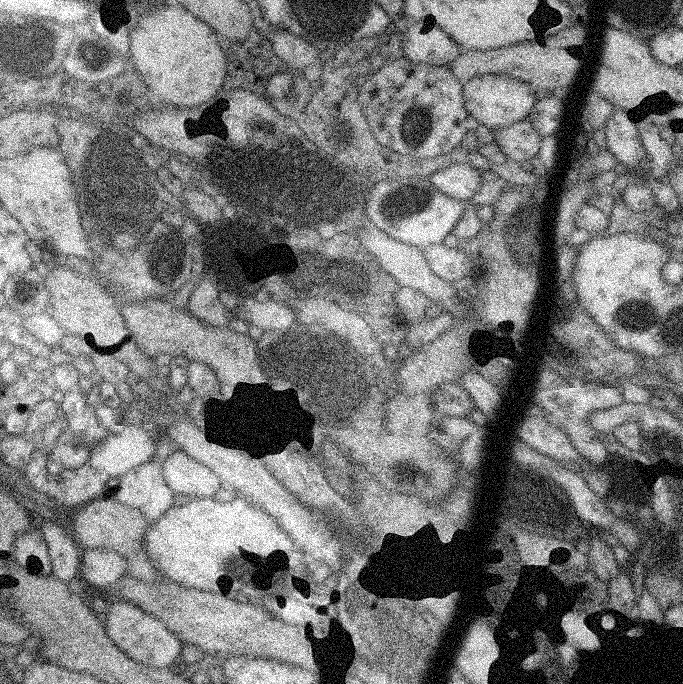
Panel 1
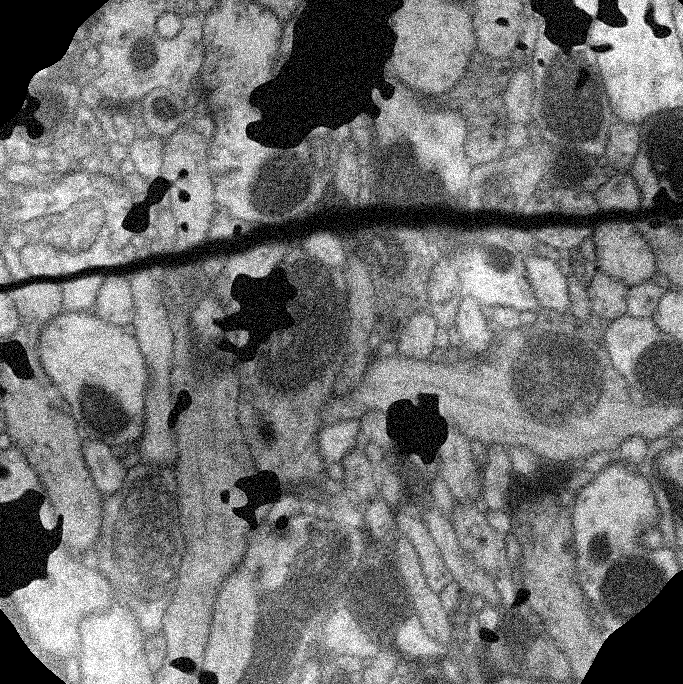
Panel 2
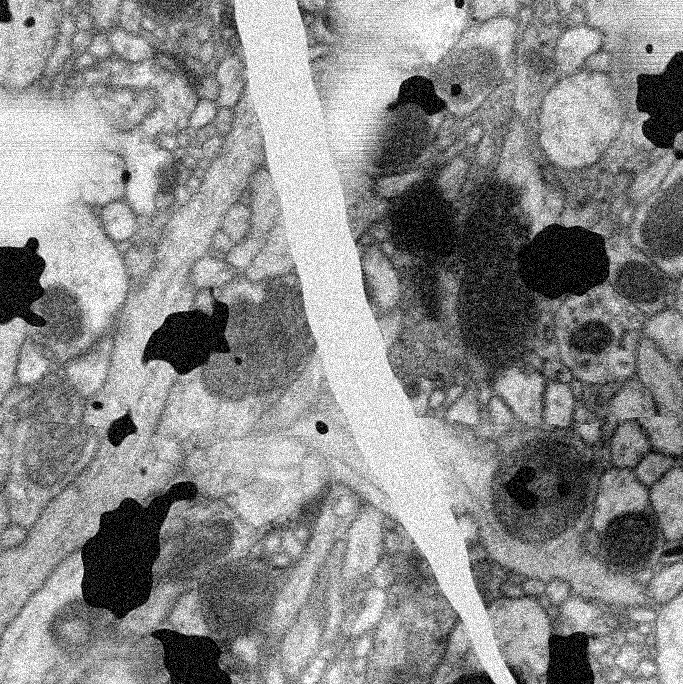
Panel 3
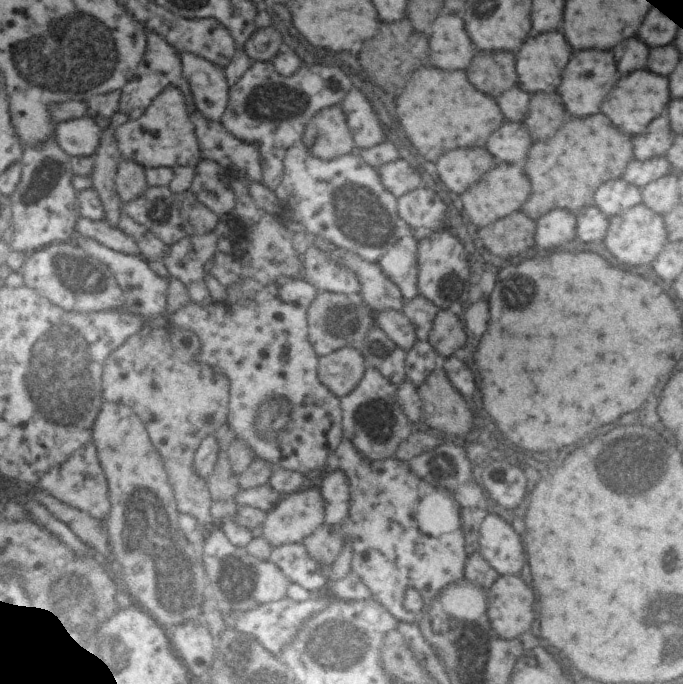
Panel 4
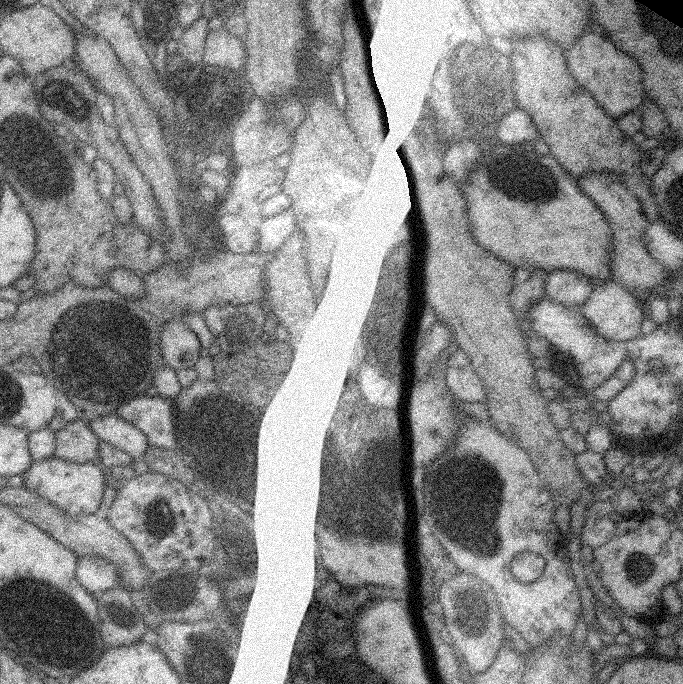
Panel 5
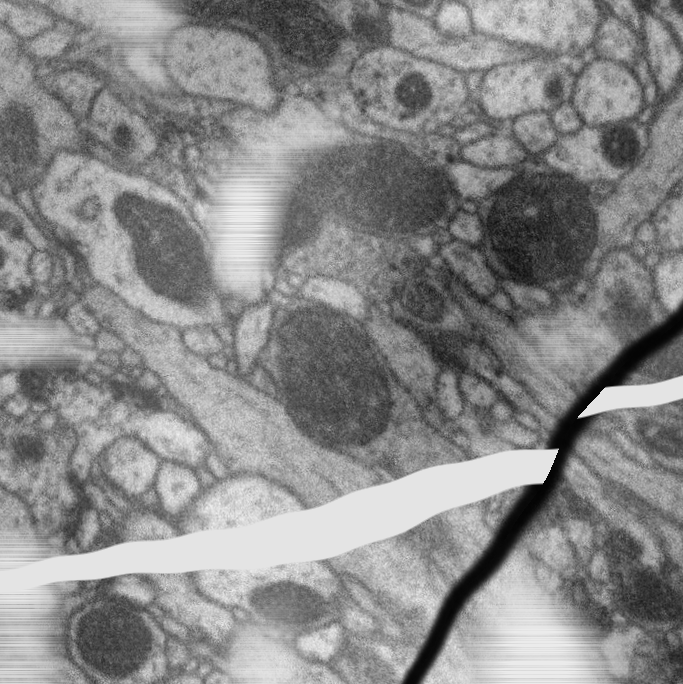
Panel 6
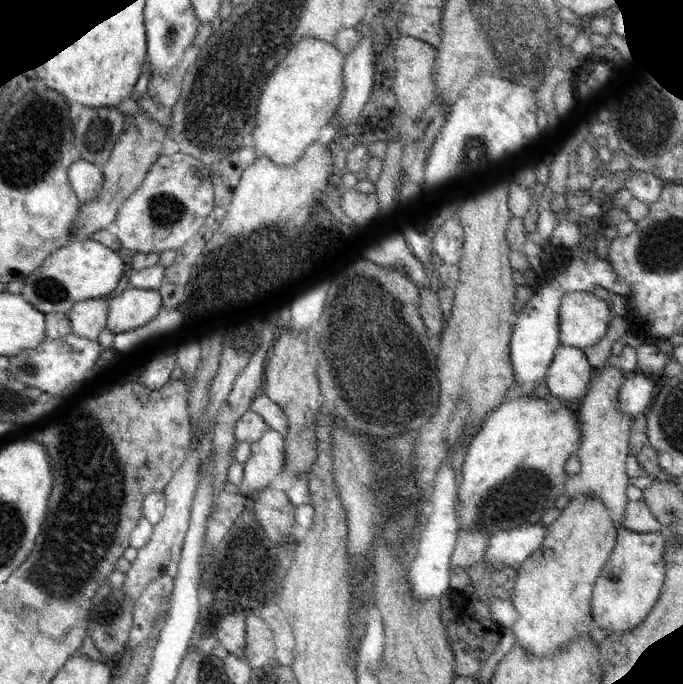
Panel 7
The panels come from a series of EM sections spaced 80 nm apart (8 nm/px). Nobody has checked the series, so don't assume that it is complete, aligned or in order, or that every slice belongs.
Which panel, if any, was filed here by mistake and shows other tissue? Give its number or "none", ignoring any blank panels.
4

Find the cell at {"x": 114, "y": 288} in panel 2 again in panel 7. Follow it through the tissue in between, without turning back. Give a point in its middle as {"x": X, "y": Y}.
{"x": 567, "y": 379}

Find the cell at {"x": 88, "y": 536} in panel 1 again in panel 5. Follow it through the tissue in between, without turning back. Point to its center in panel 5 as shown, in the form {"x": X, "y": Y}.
{"x": 637, "y": 270}

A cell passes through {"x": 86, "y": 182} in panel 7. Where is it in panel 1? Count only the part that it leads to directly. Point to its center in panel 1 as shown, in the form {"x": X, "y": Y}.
{"x": 426, "y": 42}

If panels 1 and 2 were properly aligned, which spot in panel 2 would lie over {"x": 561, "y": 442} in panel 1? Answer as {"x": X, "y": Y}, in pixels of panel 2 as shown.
{"x": 437, "y": 579}

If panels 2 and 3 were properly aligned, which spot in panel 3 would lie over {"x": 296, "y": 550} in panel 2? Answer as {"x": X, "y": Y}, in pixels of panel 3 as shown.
{"x": 184, "y": 520}

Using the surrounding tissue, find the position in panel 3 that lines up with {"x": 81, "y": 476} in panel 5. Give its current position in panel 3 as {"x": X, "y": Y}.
{"x": 651, "y": 422}

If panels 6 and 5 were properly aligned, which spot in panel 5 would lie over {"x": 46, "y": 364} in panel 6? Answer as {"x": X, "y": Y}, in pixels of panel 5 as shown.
{"x": 645, "y": 439}

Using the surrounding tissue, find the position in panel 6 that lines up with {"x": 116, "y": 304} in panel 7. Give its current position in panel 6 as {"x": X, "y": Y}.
{"x": 507, "y": 134}

